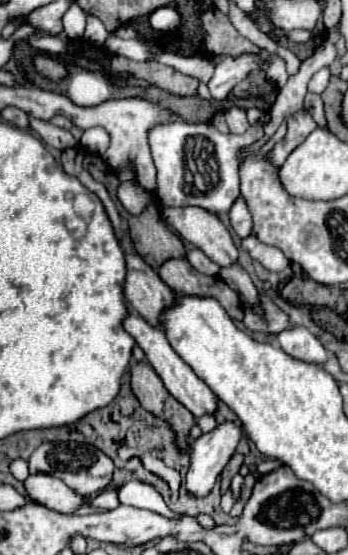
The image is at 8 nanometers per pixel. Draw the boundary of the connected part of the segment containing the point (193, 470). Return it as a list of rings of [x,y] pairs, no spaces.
[[[226,420],[192,442],[186,488],[194,496],[206,496],[214,488],[216,478],[234,454],[242,434],[242,426]]]

